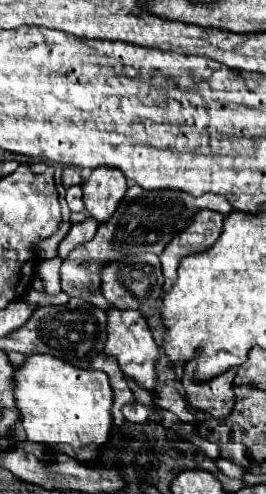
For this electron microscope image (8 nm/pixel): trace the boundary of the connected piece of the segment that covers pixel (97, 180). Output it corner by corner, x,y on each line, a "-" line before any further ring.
99,167
93,169
91,177
81,185
83,187
83,203
91,217
99,223
107,221
125,197
127,179
119,169
113,167

